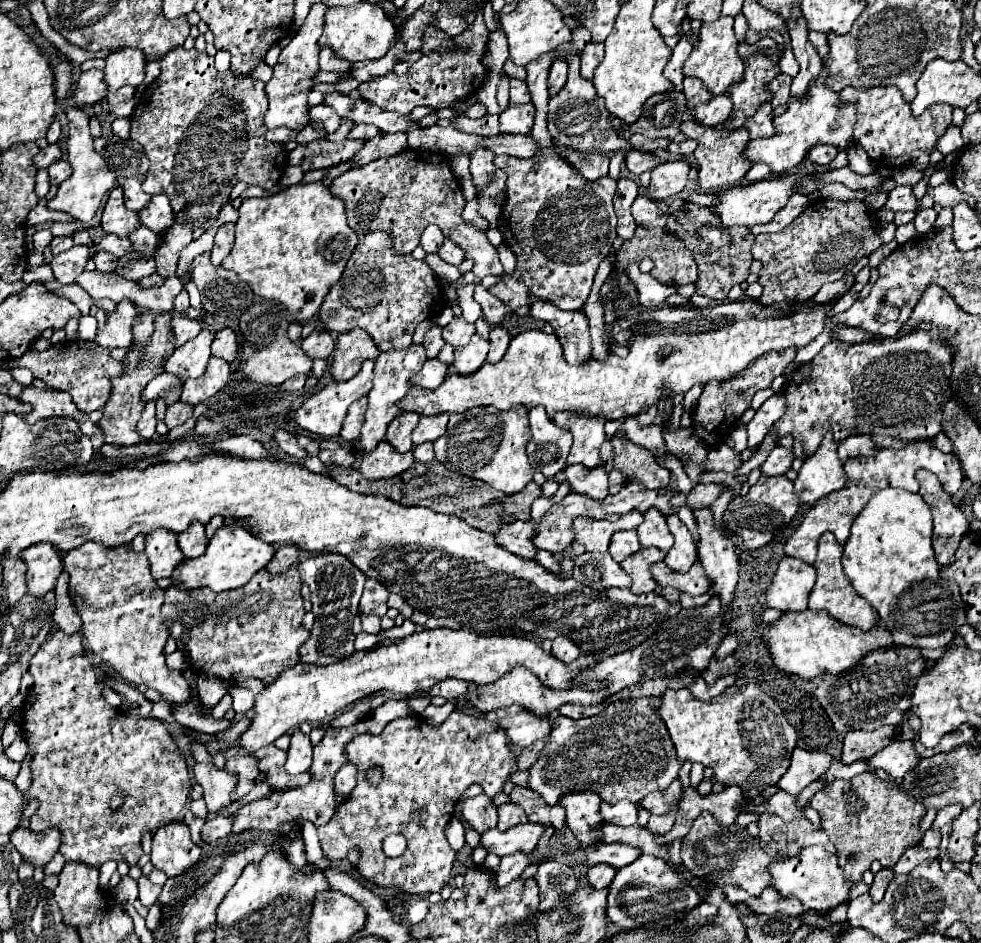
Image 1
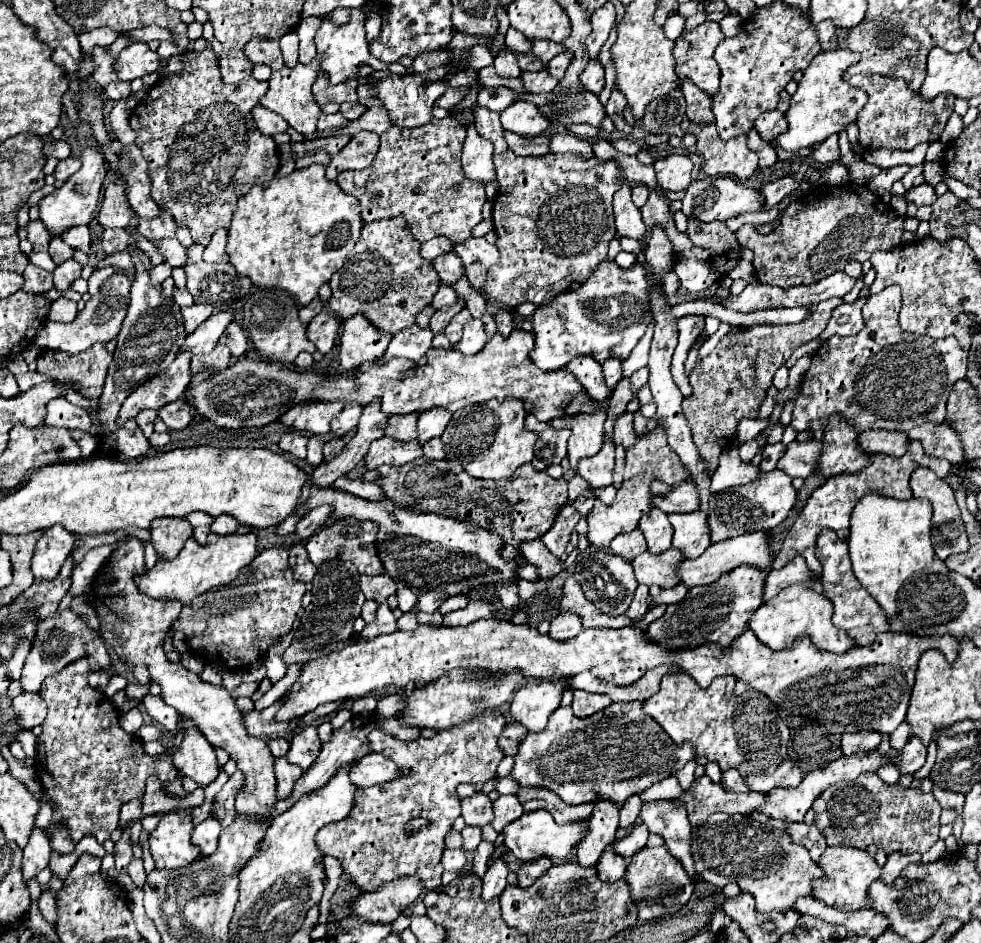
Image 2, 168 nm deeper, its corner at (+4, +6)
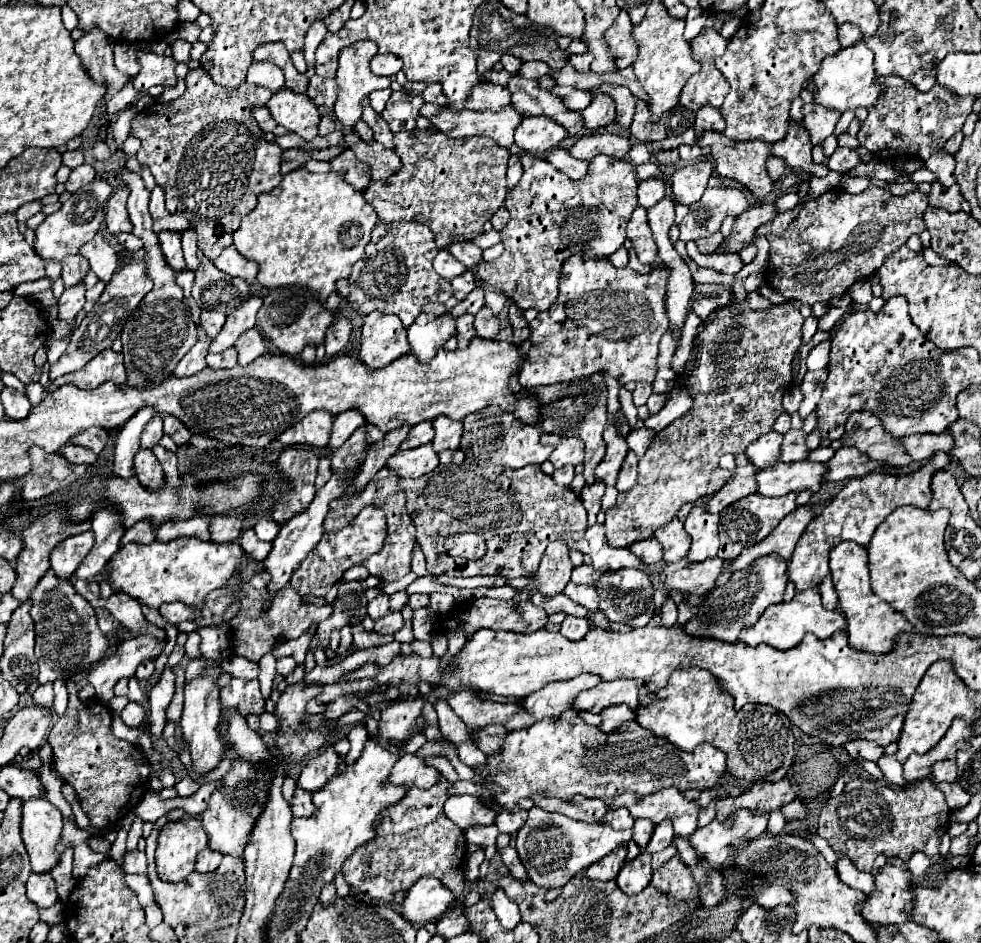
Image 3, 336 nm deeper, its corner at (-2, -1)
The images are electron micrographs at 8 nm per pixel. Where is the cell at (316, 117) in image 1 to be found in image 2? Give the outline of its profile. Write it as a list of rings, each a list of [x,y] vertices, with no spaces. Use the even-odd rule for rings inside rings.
[[[342,103],[340,105],[340,111],[344,113],[344,117],[346,119],[358,119],[358,117],[362,117],[364,113],[366,113],[366,105],[362,105],[362,103]]]

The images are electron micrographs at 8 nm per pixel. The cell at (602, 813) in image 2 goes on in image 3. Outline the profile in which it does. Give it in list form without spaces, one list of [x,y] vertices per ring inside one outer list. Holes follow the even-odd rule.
[[[616,848],[602,860],[590,864],[586,870],[586,876],[592,880],[614,880],[624,860],[626,860],[626,848]]]

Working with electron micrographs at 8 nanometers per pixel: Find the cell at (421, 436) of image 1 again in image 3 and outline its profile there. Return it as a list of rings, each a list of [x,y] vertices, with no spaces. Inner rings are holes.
[[[436,416],[432,420],[436,436],[432,440],[432,448],[434,452],[442,452],[442,450],[456,450],[460,444],[460,436],[462,436],[462,422],[454,422],[448,416]]]

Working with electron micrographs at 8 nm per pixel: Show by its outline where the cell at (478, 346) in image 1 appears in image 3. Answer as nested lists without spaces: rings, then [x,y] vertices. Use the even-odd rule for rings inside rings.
[[[484,306],[474,318],[474,330],[478,338],[494,338],[500,332],[500,320]]]

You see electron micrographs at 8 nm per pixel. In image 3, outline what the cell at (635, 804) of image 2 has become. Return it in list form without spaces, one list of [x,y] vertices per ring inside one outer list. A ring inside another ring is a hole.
[[[638,818],[638,820],[634,822],[634,828],[632,828],[632,840],[634,840],[640,848],[646,848],[652,830],[654,830],[654,824],[650,824],[650,820]]]

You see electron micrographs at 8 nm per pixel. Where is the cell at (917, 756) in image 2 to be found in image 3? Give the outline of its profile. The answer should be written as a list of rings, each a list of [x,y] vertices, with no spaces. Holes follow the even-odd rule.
[[[954,760],[934,762],[934,764],[930,766],[930,780],[932,780],[932,782],[954,782],[954,780],[956,780]]]

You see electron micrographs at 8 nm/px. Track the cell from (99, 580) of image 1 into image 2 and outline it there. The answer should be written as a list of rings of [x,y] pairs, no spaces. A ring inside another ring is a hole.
[[[126,537],[122,547],[112,553],[110,557],[110,571],[108,577],[114,579],[110,583],[100,585],[100,603],[96,601],[96,613],[102,619],[100,635],[106,643],[110,643],[122,661],[130,665],[148,663],[150,677],[162,685],[162,699],[164,703],[176,707],[180,715],[190,717],[198,729],[206,735],[206,739],[214,747],[222,747],[228,755],[236,761],[236,767],[244,773],[244,785],[236,795],[236,813],[246,815],[252,819],[270,819],[276,797],[276,777],[274,777],[274,757],[266,741],[248,735],[242,713],[236,707],[234,697],[222,685],[222,671],[214,665],[207,664],[200,675],[184,669],[180,663],[170,663],[164,655],[162,643],[172,627],[174,619],[178,617],[182,605],[180,601],[160,601],[148,595],[142,595],[134,583],[134,571],[144,573],[144,545],[136,537]]]

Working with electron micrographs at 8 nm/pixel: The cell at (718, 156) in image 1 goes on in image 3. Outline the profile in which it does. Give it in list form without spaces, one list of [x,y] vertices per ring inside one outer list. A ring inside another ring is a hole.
[[[706,130],[698,136],[698,146],[710,146],[710,156],[714,160],[714,170],[718,176],[724,176],[724,178],[732,178],[732,180],[738,180],[742,186],[746,186],[754,196],[758,198],[764,198],[770,190],[772,190],[772,180],[766,172],[766,156],[770,156],[770,144],[762,144],[758,140],[754,142],[736,142],[736,140],[730,140],[726,136],[722,136],[720,132],[714,132],[714,130]]]

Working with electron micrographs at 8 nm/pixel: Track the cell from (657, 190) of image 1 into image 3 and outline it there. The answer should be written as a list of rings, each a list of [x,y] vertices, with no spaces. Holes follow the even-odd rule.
[[[696,160],[676,168],[670,178],[676,202],[680,204],[698,202],[698,198],[702,198],[706,190],[706,182],[710,174],[712,174],[712,162],[708,160]]]

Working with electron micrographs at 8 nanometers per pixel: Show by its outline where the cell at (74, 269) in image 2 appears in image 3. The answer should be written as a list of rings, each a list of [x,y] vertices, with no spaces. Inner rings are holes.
[[[78,282],[70,288],[64,290],[64,294],[60,296],[60,306],[58,306],[58,318],[74,318],[82,306],[84,306],[84,294],[86,294],[86,284]]]

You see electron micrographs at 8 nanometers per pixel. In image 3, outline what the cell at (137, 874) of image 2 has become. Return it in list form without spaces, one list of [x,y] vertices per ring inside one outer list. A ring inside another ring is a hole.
[[[140,850],[128,852],[128,854],[124,856],[122,868],[124,868],[124,872],[128,872],[128,874],[146,874],[146,872],[148,872],[146,852],[140,852]]]

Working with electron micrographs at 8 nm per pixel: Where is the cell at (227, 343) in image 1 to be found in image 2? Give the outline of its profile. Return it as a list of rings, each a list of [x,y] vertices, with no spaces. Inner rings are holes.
[[[232,323],[232,325],[228,325],[228,327],[226,327],[224,335],[220,337],[220,343],[224,343],[224,345],[228,345],[228,347],[230,347],[230,351],[232,351],[232,357],[234,357],[234,359],[238,359],[240,355],[244,355],[244,353],[246,353],[246,349],[248,349],[246,333],[242,331],[242,327],[240,327],[238,323]]]

